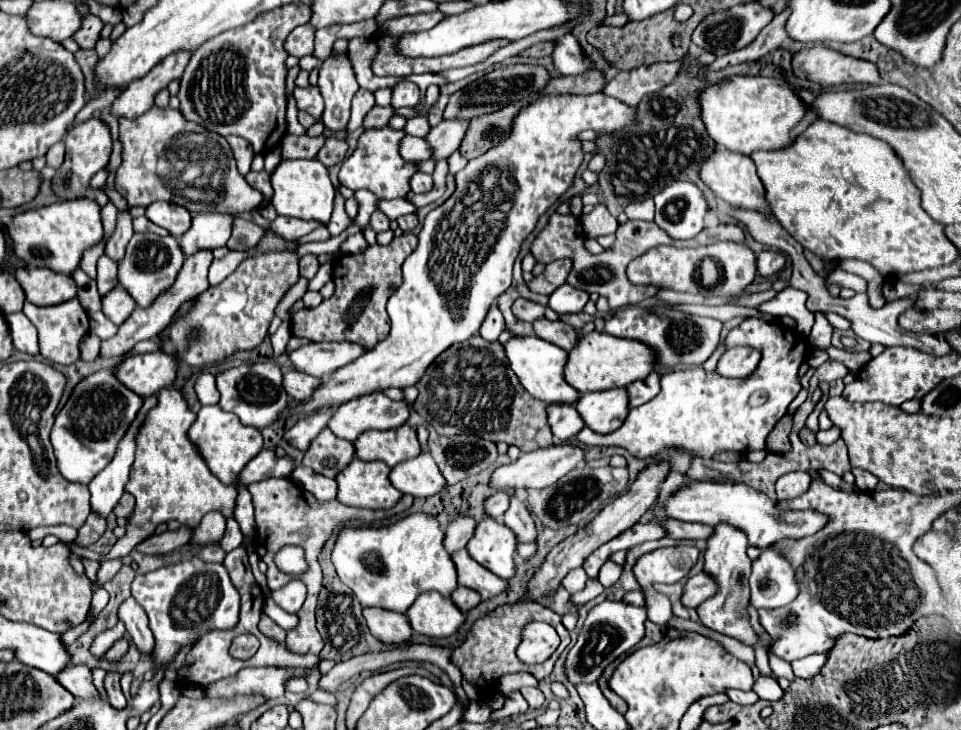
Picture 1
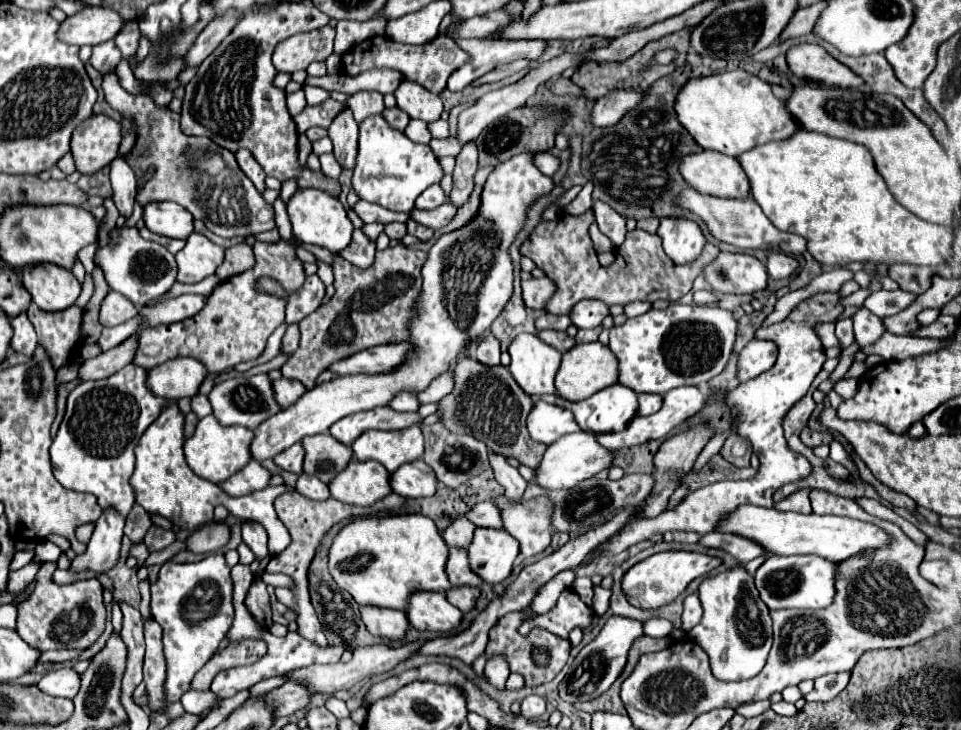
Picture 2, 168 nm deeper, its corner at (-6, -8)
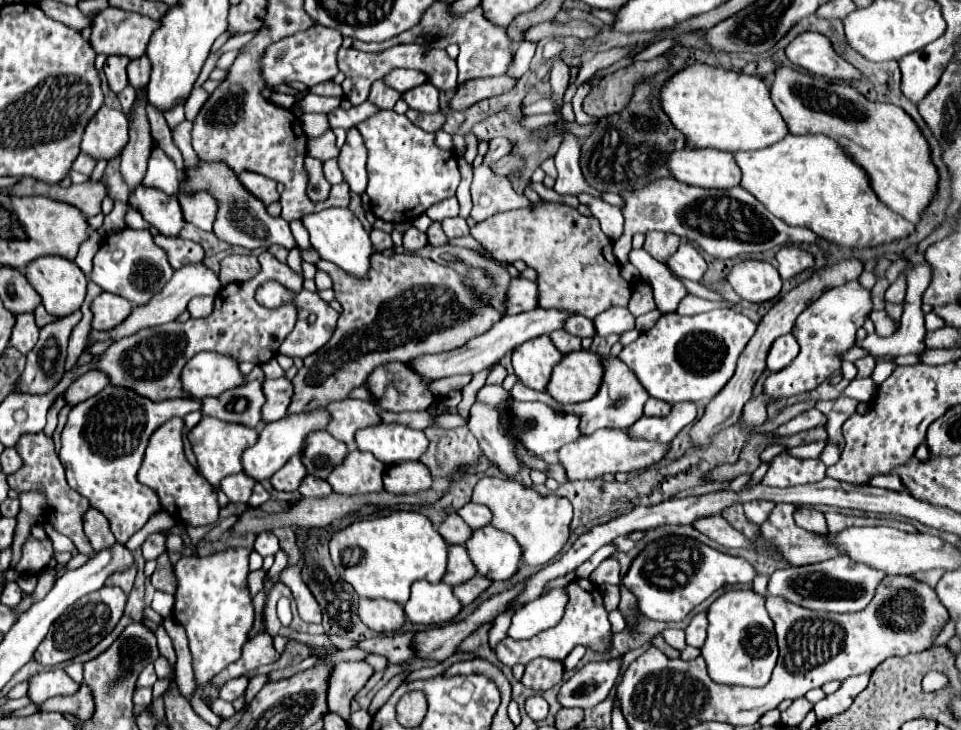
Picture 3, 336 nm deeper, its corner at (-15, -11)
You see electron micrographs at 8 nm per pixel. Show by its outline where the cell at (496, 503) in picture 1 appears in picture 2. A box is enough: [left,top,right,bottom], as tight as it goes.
[467,502,503,528]

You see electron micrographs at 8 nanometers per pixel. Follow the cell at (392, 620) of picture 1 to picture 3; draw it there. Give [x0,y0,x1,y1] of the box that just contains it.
[358,599,406,633]

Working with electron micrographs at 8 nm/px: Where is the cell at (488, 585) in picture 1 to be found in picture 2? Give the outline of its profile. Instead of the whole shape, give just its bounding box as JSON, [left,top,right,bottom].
[447,548,483,588]

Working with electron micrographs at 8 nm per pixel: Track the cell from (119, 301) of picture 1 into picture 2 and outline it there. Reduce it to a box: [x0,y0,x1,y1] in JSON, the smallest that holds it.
[99,290,139,326]

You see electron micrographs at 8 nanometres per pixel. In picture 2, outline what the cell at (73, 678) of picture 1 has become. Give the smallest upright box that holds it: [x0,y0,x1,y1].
[37,668,81,700]

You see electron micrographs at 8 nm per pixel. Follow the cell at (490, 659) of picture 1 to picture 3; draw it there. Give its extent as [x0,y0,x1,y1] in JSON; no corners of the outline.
[526,657,564,693]

